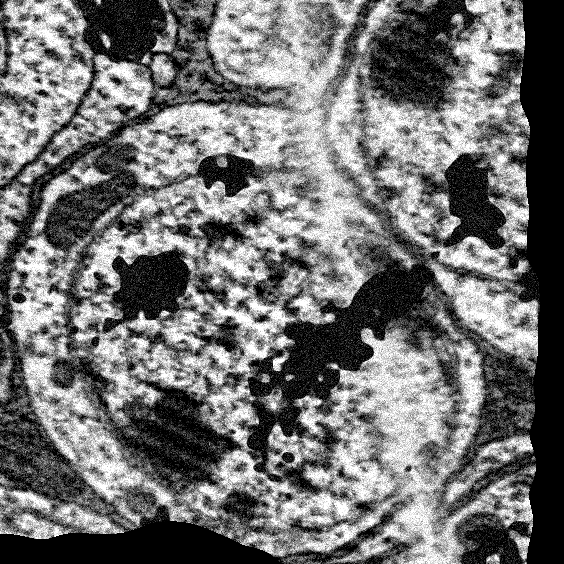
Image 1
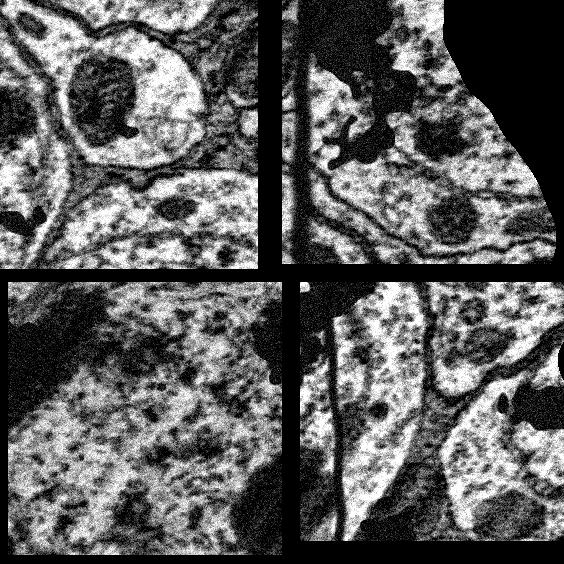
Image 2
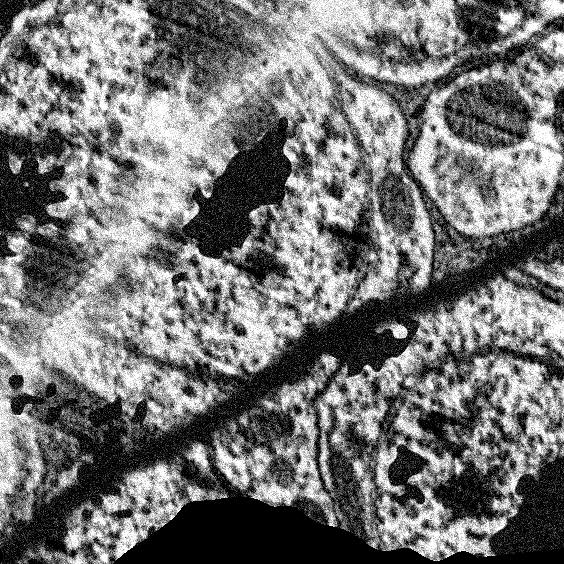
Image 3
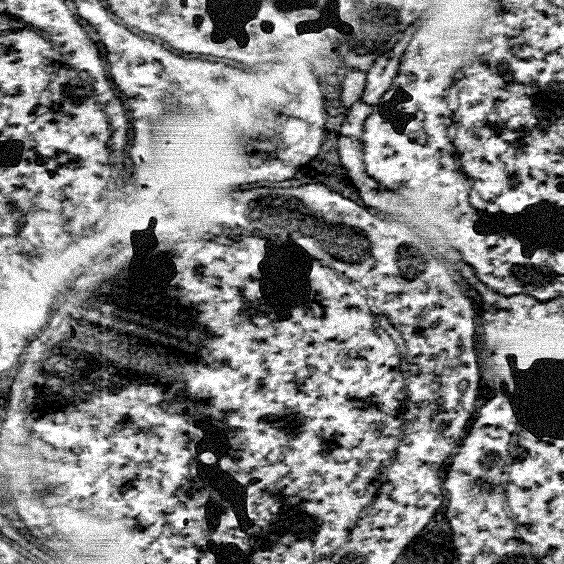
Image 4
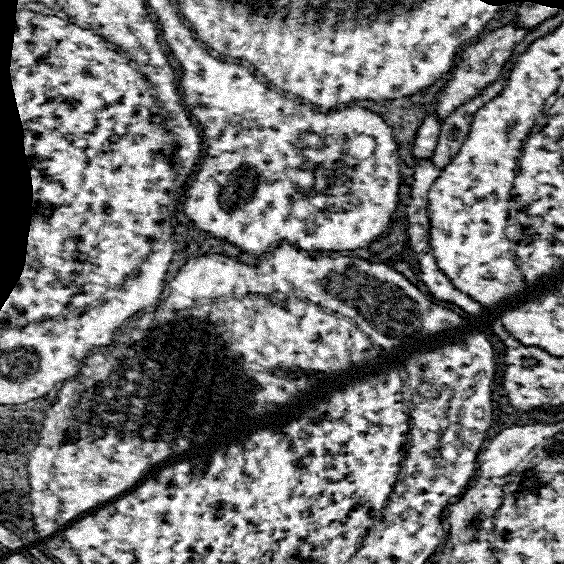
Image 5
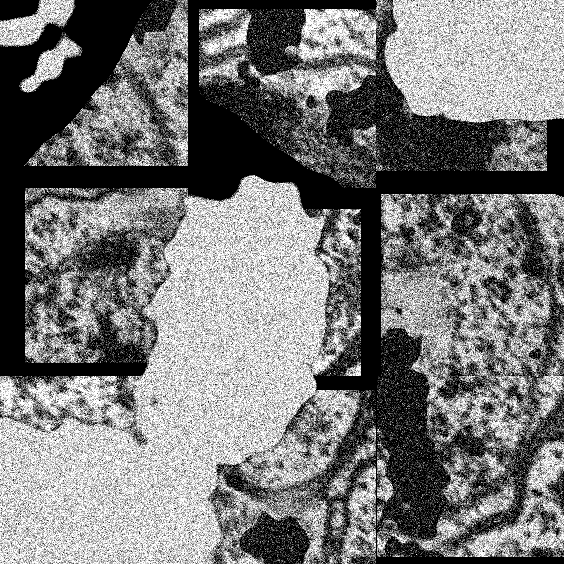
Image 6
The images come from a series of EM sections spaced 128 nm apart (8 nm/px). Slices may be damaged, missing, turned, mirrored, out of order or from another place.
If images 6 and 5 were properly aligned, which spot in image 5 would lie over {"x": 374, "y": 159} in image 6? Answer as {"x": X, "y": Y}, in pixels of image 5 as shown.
{"x": 354, "y": 24}

